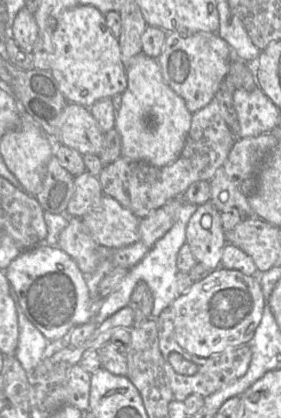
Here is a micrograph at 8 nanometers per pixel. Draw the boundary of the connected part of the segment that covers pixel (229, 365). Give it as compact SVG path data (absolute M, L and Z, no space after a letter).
M170 306L161 312L156 322L164 369L175 400L184 402L189 395L194 393L207 397L246 374L252 359L249 344L227 348L209 357L198 357L185 351L175 340L173 311Z

